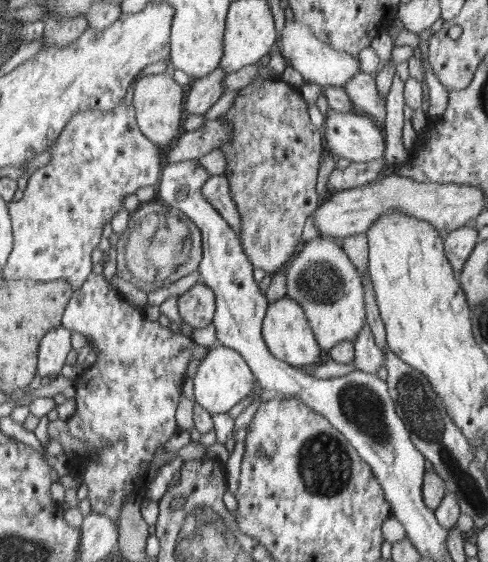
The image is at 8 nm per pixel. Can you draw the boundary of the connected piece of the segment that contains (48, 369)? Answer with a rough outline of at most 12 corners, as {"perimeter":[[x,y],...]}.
{"perimeter":[[61,325],[42,338],[38,375],[58,375],[72,336]]}

